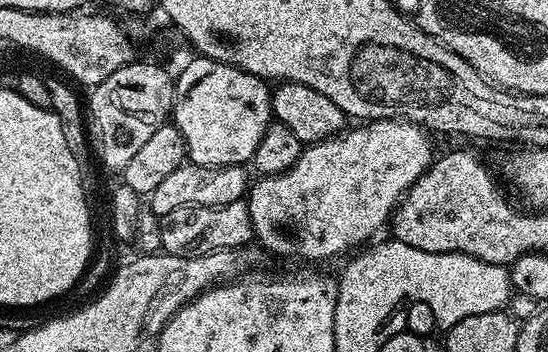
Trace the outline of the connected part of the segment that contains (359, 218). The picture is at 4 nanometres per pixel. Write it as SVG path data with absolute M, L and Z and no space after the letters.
M376 119L365 125L354 126L358 127L351 126L328 139L319 139L317 143L303 146L302 155L296 165L292 165L292 169L279 175L264 175L251 182L245 205L252 217L256 243L278 255L288 254L290 239L281 235L278 227L290 227L295 223L303 231L298 243L304 250L335 251L342 255L345 251L353 252L369 244L375 238L373 235L385 223L387 226L391 222L398 202L406 196L406 190L429 170L436 158L436 150L430 144L431 136L427 128L420 127L417 123L396 119Z

